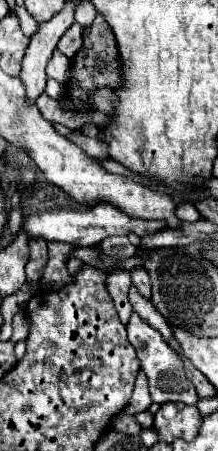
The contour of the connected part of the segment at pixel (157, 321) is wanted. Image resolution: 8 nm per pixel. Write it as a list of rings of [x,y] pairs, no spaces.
[[[131,287],[131,289],[129,289],[129,301],[131,301],[131,305],[133,305],[133,311],[135,311],[147,325],[151,325],[153,329],[157,329],[157,331],[163,335],[163,339],[167,339],[167,341],[171,343],[171,347],[175,347],[175,349],[179,351],[179,345],[173,341],[171,327],[169,327],[167,321],[159,315],[159,311],[149,303],[149,299],[141,297],[141,295],[137,293],[137,289]]]

